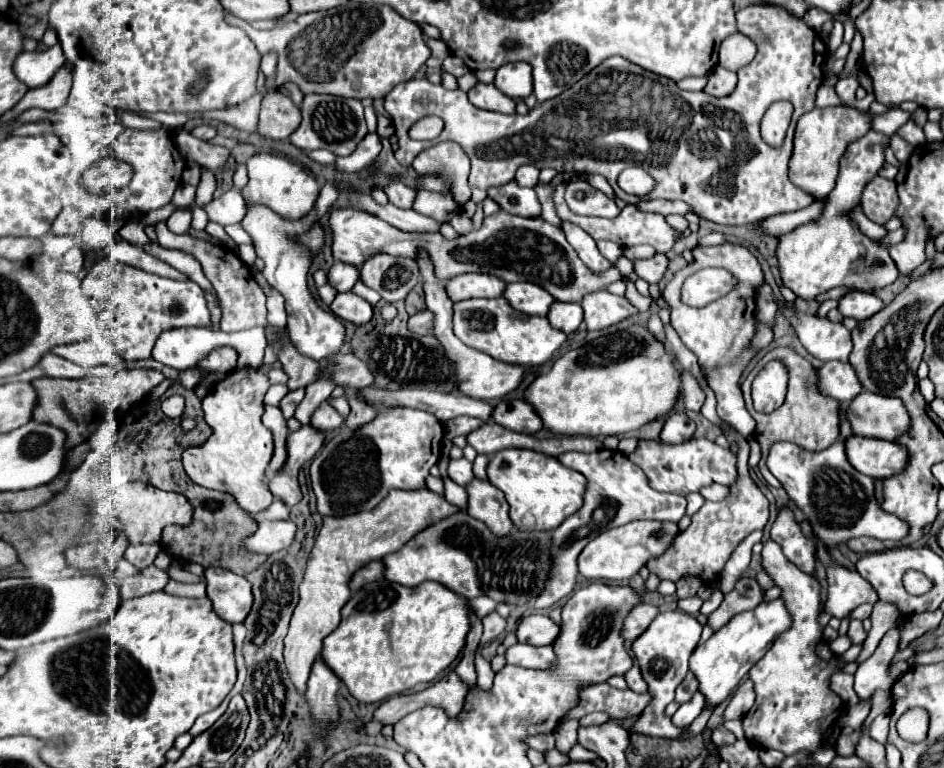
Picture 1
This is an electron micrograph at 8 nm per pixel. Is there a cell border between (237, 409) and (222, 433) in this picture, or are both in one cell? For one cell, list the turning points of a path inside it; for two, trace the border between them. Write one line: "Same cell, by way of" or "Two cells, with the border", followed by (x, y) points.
Same cell, by way of (230, 420)

